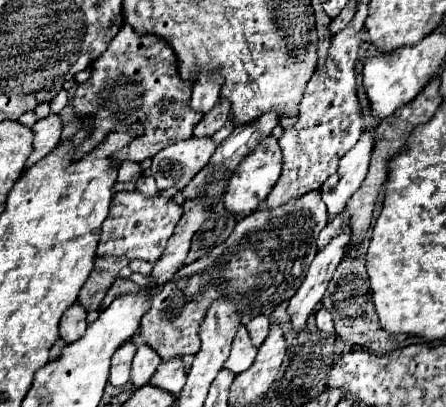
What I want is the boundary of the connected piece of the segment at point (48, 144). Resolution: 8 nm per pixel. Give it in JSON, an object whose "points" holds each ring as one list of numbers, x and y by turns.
{"points":[[49,115,45,119,39,119,33,127,35,141,33,141,33,153,29,155,25,163,25,171,33,167,37,161,41,161,45,155,49,155,57,145,61,137,61,117,59,115]]}

